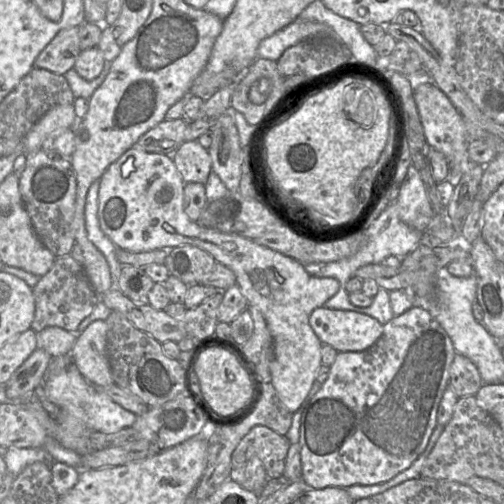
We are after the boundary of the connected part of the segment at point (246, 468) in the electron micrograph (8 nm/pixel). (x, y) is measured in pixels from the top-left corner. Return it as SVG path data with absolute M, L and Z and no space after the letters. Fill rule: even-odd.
M266 426L253 427L232 453L229 479L260 496L261 491L270 481L283 476L290 445L285 435L280 435Z

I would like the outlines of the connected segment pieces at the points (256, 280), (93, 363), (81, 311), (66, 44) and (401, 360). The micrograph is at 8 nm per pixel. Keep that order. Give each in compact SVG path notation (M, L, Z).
M132 146L115 162L111 163L99 178L98 221L100 229L117 246L133 252L143 252L162 248L193 245L208 252L216 262L228 266L236 276L236 284L248 300L263 314L273 339L273 359L270 363L272 384L282 404L291 412L297 411L308 396L322 365L321 347L309 323L313 310L322 307L340 288L335 278L320 278L310 275L304 265L287 255L257 244L253 240L235 233L199 225L191 220L183 209L185 182L168 154L146 152Z
M95 320L77 336L70 352L71 362L92 385L115 384L106 355L107 324Z
M71 255L57 257L50 271L42 276L32 289L35 299L35 314L31 329L37 333L50 326L75 332L100 301L99 295L92 288L82 265Z
M78 27L62 29L37 56L34 67L63 75L73 69L80 53Z
M417 304L401 315L394 316L383 325L381 337L368 349L363 351L338 352L334 363L330 366L329 375L321 385L319 391L309 400L301 417L300 458L302 464L302 479L307 488L323 489L326 487L347 488L353 485L374 485L386 482L411 466L411 464L426 449L429 439L437 426L437 412L440 401L449 384L450 367L456 355L452 340L431 315L431 313Z

